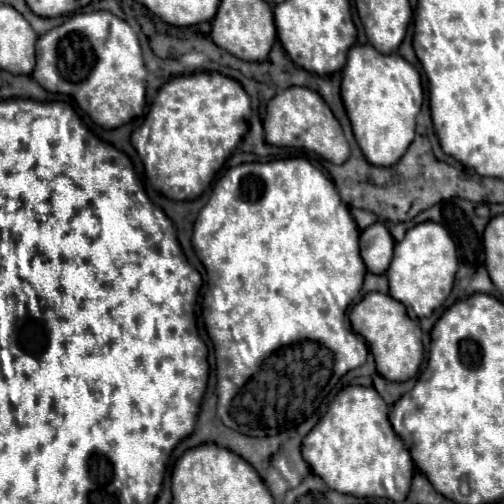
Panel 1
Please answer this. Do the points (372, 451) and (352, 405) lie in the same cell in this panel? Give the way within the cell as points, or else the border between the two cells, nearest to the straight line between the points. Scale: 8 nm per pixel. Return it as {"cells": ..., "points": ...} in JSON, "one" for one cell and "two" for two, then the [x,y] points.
{"cells":"one","points":[[353,430]]}

